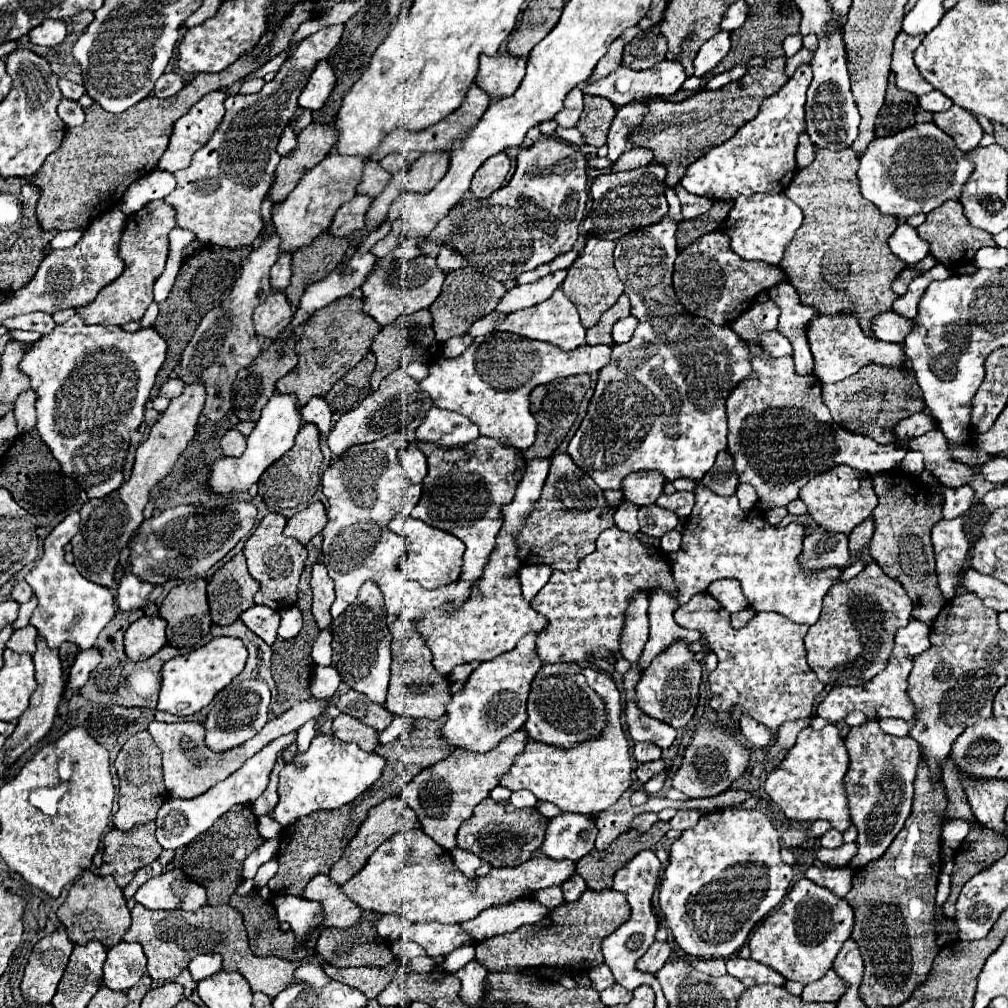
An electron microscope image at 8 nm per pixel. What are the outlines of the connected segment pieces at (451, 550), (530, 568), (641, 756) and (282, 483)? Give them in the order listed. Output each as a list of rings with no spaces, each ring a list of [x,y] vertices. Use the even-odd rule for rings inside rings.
[[[414,518],[394,520],[394,522],[390,522],[390,528],[396,534],[400,534],[408,544],[408,550],[400,560],[400,570],[408,578],[420,582],[424,588],[430,588],[430,590],[458,580],[460,568],[462,568],[464,544],[456,536],[452,536],[452,534],[444,532],[444,530],[432,528],[432,526],[428,526],[428,524],[420,522],[420,520],[414,520]]]
[[[528,564],[520,568],[520,584],[522,584],[522,594],[526,598],[534,598],[538,590],[548,582],[553,569],[546,564]]]
[[[636,742],[634,744],[634,758],[636,762],[650,762],[650,760],[658,760],[662,756],[662,750],[652,744],[652,742]]]
[[[304,424],[296,436],[296,444],[284,458],[276,460],[268,472],[264,472],[258,480],[258,494],[272,510],[282,508],[300,508],[306,506],[320,484],[320,472],[322,472],[322,452],[320,452],[320,430],[314,424]]]

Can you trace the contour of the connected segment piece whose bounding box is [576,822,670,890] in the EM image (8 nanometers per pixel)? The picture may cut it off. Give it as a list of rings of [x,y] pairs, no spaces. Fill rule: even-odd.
[[[656,822],[650,832],[628,830],[618,836],[618,840],[608,850],[592,850],[588,856],[576,862],[576,872],[586,880],[588,888],[602,890],[612,886],[612,876],[620,866],[624,866],[632,856],[642,850],[654,850],[654,846],[670,830],[668,822]]]

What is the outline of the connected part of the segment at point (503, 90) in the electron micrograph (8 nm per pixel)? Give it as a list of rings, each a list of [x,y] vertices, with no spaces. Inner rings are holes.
[[[480,54],[480,68],[476,84],[490,94],[490,98],[502,98],[516,92],[526,74],[526,58],[512,54],[486,56]]]

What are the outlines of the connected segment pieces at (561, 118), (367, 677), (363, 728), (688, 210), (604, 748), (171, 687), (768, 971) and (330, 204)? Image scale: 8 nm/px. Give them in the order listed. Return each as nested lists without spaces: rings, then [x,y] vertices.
[[[578,86],[566,96],[562,112],[556,114],[556,118],[554,118],[558,122],[558,126],[565,128],[576,126],[580,114],[582,114],[582,96],[584,96],[584,92]]]
[[[366,582],[360,588],[360,594],[352,606],[344,614],[340,614],[332,626],[332,650],[334,660],[332,664],[340,672],[342,680],[372,698],[374,704],[386,706],[386,692],[388,692],[388,678],[390,678],[390,632],[386,624],[386,610],[384,600],[374,582]]]
[[[338,714],[332,722],[334,736],[342,742],[354,742],[358,744],[364,752],[374,752],[378,742],[378,732],[372,730],[370,726],[362,724],[360,720],[348,716],[348,714]]]
[[[676,186],[676,194],[680,198],[680,204],[682,204],[682,216],[684,220],[690,220],[690,218],[698,218],[700,214],[708,212],[710,206],[712,206],[712,200],[708,198],[700,198],[700,196],[694,196],[690,192],[684,190],[684,186]]]
[[[582,668],[582,674],[586,676],[588,686],[596,690],[608,706],[608,730],[600,738],[594,738],[592,742],[586,742],[576,750],[556,750],[554,746],[544,746],[530,738],[524,754],[520,754],[520,758],[516,758],[516,762],[512,764],[512,770],[508,770],[504,778],[500,778],[500,786],[506,786],[510,790],[526,788],[538,800],[552,802],[562,812],[598,814],[610,808],[620,798],[620,794],[632,786],[632,762],[628,740],[624,738],[620,726],[620,692],[614,680],[594,668]]]
[[[212,638],[202,648],[196,648],[188,654],[174,656],[162,666],[162,686],[158,696],[158,710],[188,716],[212,702],[212,698],[226,688],[236,674],[244,670],[246,664],[246,648],[240,642],[240,638]]]
[[[732,956],[726,962],[728,966],[728,974],[738,978],[740,982],[744,982],[746,986],[756,986],[756,984],[776,984],[782,986],[786,980],[772,968],[752,960],[752,958],[740,958],[740,956]]]
[[[336,148],[314,168],[310,168],[298,186],[288,194],[288,198],[280,204],[276,204],[272,222],[276,232],[282,238],[282,252],[294,252],[302,246],[308,246],[320,232],[328,230],[332,224],[332,218],[336,210],[352,200],[356,194],[356,186],[362,180],[364,170],[364,158],[362,156],[344,156]]]

